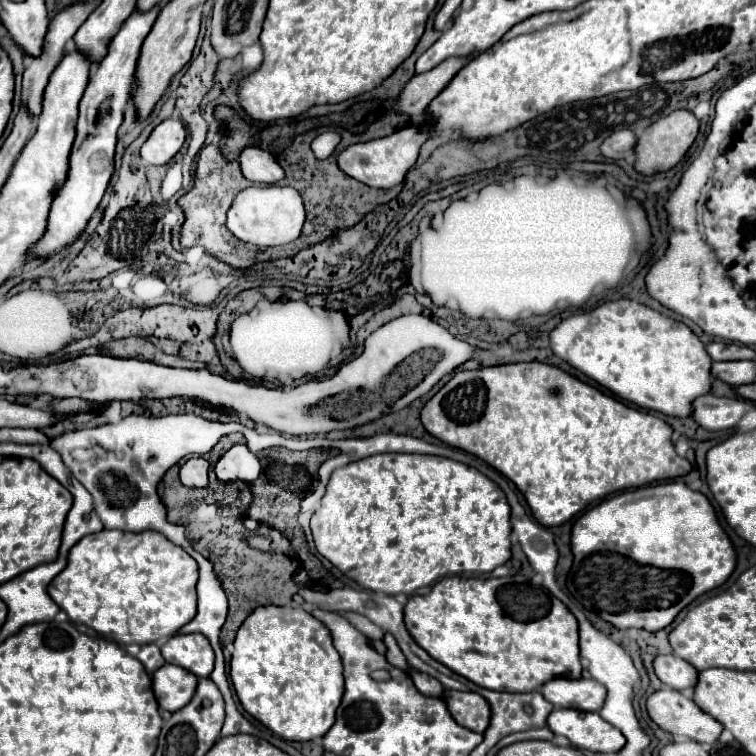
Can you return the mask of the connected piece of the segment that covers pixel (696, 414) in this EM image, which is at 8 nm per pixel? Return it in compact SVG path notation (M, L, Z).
M701 395L691 403L691 407L693 407L691 417L699 427L707 431L731 429L739 423L739 419L747 411L755 409L755 405L745 399L715 397L715 395Z

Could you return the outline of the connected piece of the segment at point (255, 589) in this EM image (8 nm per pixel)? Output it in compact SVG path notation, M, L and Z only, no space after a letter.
M241 433L225 435L213 447L211 453L203 455L203 458L211 463L211 481L205 489L187 489L179 483L179 469L185 463L185 458L173 465L163 475L163 479L159 483L159 497L167 505L169 521L185 525L187 537L191 539L193 547L205 559L209 559L213 563L215 573L221 579L221 583L225 587L225 593L229 597L229 615L227 615L227 621L221 629L221 643L223 645L233 643L235 633L241 627L241 623L259 605L269 605L269 603L289 605L291 597L301 587L295 581L295 575L297 575L297 569L299 569L299 559L297 559L295 551L291 549L289 540L286 537L283 537L281 533L277 533L275 529L271 529L268 525L259 524L259 527L253 533L268 536L272 540L272 546L277 550L277 553L259 551L259 549L253 549L247 543L251 533L245 529L243 519L247 517L247 511L253 500L249 484L242 481L221 483L213 473L215 459L219 459L229 447L233 447L237 443L245 443L245 437Z

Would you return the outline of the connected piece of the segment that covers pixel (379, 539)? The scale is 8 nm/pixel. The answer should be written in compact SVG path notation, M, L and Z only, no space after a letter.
M383 453L383 455L373 455L361 461L355 461L351 465L345 465L337 469L327 485L327 491L321 499L321 507L315 511L311 517L311 531L313 531L313 541L317 551L329 559L341 573L345 573L349 579L357 581L361 587L371 589L371 591L381 591L381 593L413 593L425 585L435 583L437 579L443 579L445 575L461 575L461 573L491 573L495 567L503 565L511 557L511 507L507 501L501 501L505 495L497 483L487 479L483 473L479 473L475 467L469 467L465 463L445 459L445 457L435 457L435 455L403 455L403 453Z

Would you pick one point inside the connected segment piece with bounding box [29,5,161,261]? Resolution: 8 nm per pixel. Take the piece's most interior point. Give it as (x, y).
(112, 83)

